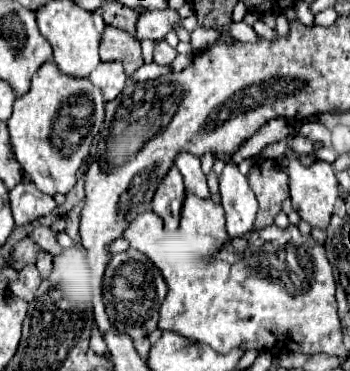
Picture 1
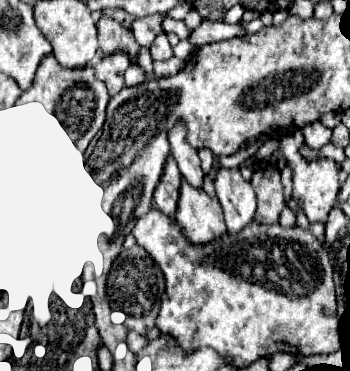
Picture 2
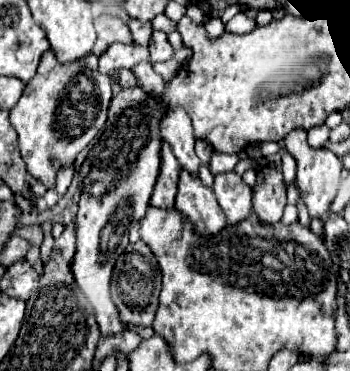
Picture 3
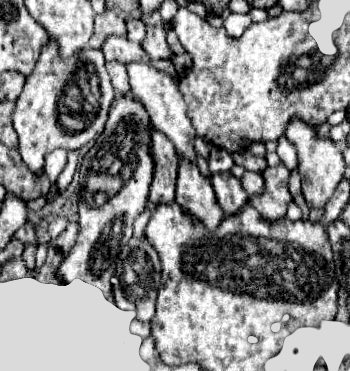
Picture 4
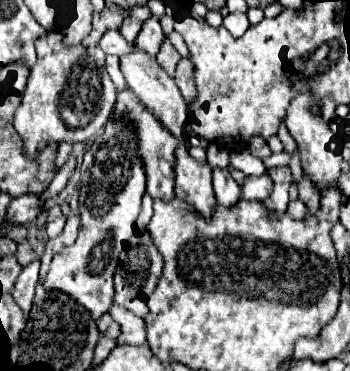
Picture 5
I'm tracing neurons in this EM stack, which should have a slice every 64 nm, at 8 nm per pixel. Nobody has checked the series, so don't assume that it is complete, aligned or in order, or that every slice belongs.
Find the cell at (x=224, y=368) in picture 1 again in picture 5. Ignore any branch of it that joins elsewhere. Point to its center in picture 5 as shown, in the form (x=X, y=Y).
(x=129, y=369)

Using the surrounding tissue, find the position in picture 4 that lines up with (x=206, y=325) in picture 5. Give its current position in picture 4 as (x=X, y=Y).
(x=206, y=325)

